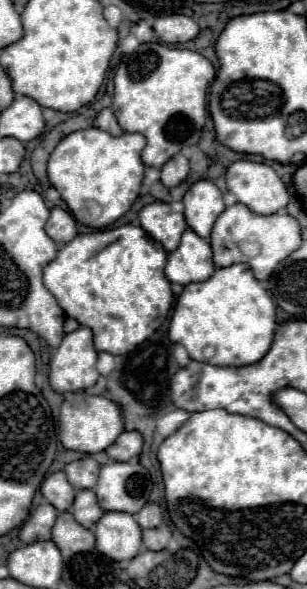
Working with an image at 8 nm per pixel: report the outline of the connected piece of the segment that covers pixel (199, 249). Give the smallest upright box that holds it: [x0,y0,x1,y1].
[165,230,215,286]

